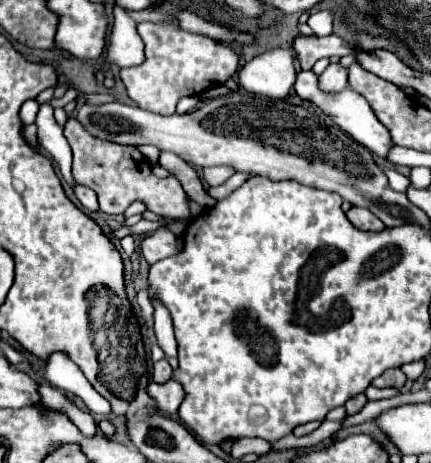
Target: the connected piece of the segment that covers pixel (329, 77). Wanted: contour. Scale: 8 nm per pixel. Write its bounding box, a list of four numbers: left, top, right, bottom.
[320,62,348,92]

